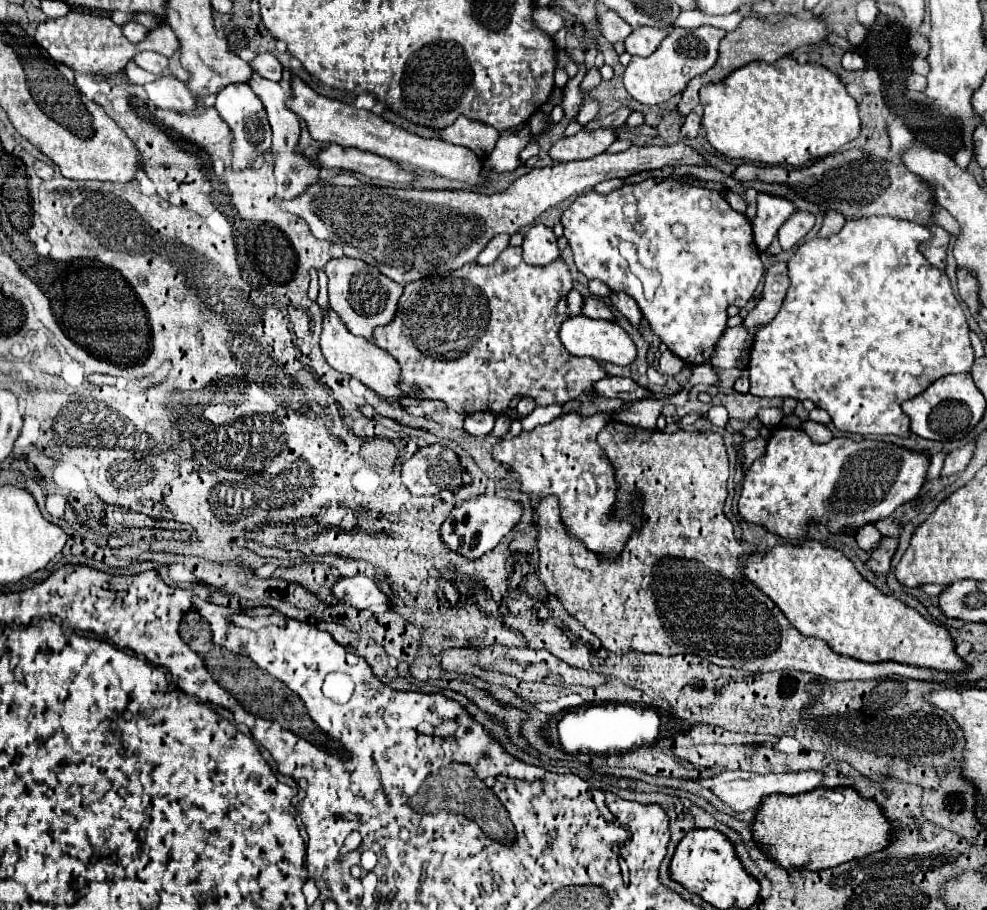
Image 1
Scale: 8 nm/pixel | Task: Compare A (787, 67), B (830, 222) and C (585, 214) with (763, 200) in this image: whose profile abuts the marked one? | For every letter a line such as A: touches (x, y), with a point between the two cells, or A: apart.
A: apart
B: apart
C: touches (753, 239)

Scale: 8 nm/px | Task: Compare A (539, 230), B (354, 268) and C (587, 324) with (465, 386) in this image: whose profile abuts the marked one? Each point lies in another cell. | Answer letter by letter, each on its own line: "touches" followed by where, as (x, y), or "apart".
A: touches (535, 265)
B: touches (393, 315)
C: touches (566, 348)

